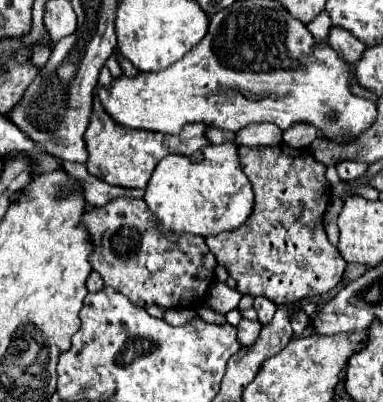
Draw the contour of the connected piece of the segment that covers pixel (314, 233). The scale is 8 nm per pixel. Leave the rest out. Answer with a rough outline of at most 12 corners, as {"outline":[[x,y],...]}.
{"outline":[[239,147],[251,217],[207,237],[241,295],[341,283],[309,149]]}

